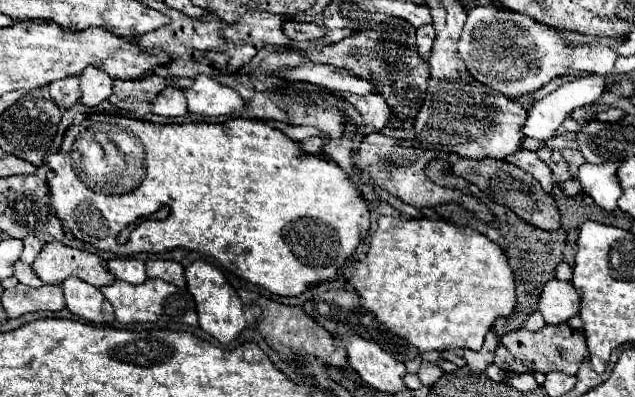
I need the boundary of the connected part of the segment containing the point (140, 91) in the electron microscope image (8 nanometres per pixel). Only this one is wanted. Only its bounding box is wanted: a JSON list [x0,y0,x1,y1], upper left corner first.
[108,74,194,118]

